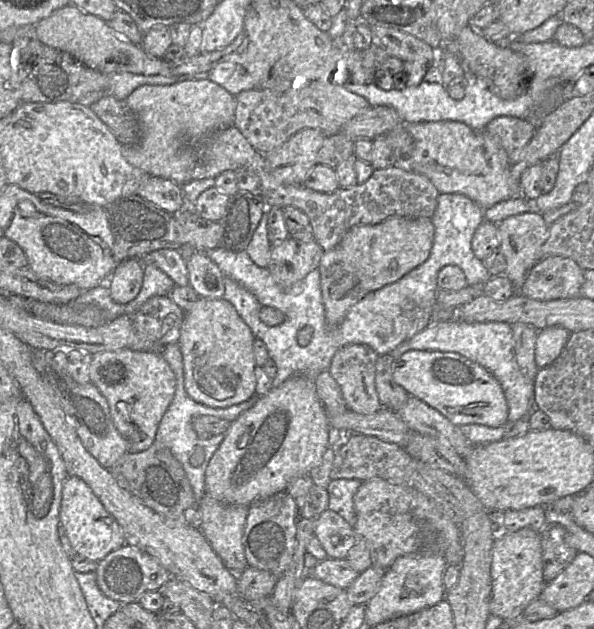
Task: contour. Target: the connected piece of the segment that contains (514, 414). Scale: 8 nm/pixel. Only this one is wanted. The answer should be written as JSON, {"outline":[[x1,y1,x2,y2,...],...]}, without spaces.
{"outline":[[448,321,433,324,419,334,402,342,389,355,393,360,413,351,440,351,458,353,488,370,500,383,508,405,508,421,517,421,530,415,535,408,534,381,528,379,516,361,511,325,504,322,466,323]]}

